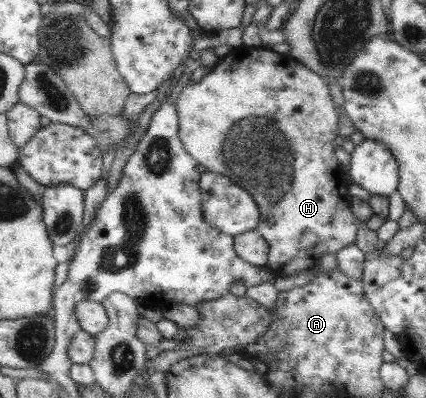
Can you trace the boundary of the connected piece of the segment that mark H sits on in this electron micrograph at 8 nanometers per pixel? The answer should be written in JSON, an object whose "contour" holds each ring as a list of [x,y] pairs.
{"contour":[[[261,43],[253,47],[242,45],[232,48],[198,83],[188,84],[184,88],[184,92],[178,97],[178,115],[180,120],[179,134],[181,135],[182,143],[185,144],[185,150],[193,158],[196,158],[206,170],[224,174],[235,183],[245,187],[258,203],[262,218],[257,231],[269,242],[270,254],[267,266],[269,266],[269,270],[275,277],[281,275],[294,276],[304,270],[312,271],[319,264],[322,256],[337,254],[345,246],[355,244],[358,232],[364,222],[361,222],[350,208],[353,201],[353,196],[350,196],[350,192],[348,192],[348,178],[350,174],[347,170],[344,170],[342,164],[336,158],[334,140],[341,136],[340,128],[338,128],[338,108],[336,108],[334,100],[332,100],[327,79],[314,73],[305,64],[298,62],[290,52],[276,53],[267,46],[263,47]]]}

